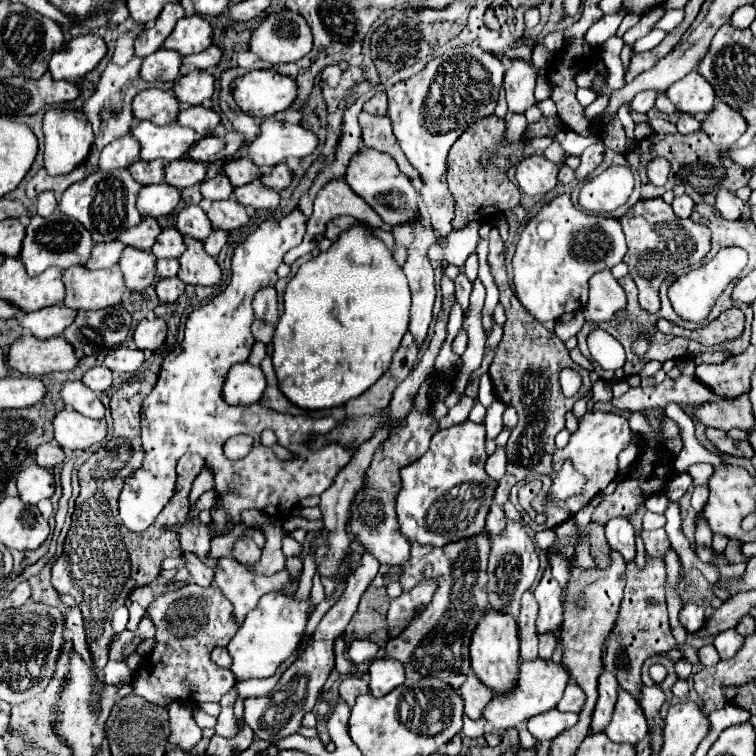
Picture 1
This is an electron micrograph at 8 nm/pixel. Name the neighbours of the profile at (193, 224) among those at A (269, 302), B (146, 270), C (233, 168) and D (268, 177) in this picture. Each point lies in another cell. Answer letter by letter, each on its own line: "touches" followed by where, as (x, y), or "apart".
A: apart
B: apart
C: apart
D: apart

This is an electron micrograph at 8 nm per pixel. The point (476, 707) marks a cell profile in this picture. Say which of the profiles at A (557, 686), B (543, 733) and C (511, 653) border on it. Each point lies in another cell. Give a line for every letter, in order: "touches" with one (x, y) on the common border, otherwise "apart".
A: touches (486, 704)
B: apart
C: touches (482, 682)

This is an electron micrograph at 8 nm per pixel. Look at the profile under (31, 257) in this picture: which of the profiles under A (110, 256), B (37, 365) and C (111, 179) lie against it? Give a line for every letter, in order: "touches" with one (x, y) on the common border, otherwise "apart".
A: touches (90, 254)
B: apart
C: touches (78, 221)

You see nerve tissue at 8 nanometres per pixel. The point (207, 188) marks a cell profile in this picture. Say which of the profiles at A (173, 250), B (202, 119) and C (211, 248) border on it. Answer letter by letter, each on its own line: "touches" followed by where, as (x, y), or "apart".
A: apart
B: apart
C: apart

